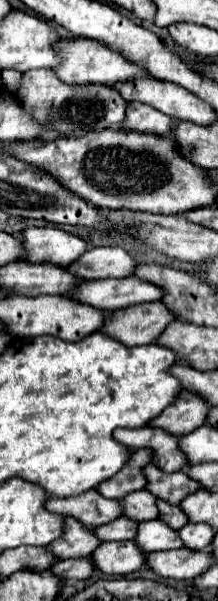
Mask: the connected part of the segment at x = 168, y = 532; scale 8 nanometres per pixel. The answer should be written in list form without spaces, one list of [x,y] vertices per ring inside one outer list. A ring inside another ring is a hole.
[[[160,519],[154,521],[142,521],[138,525],[138,537],[134,539],[140,549],[146,549],[146,553],[152,551],[166,551],[166,549],[180,549],[182,539],[178,537],[178,531],[170,529]]]

